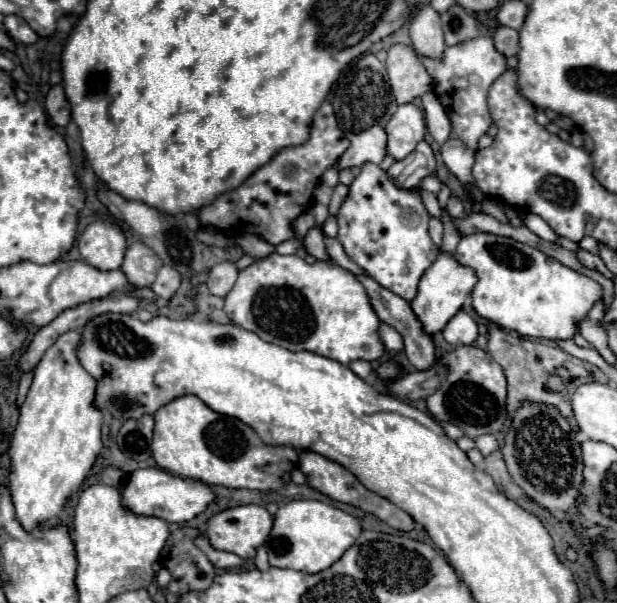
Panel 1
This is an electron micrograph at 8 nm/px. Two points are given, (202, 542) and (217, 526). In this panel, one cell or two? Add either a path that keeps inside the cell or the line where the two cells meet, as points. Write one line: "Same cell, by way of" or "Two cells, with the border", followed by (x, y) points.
Two cells, with the border (204, 534), (208, 536), (212, 547), (220, 551), (234, 553), (234, 555), (239, 555), (245, 560)

